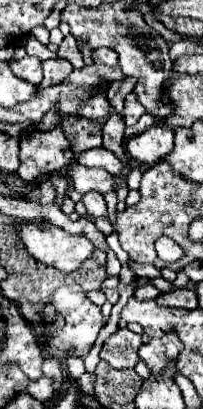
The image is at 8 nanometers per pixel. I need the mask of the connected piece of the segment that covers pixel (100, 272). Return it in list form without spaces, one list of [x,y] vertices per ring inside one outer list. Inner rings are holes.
[[[96,251],[86,263],[82,263],[82,267],[78,271],[74,271],[66,279],[78,283],[84,291],[94,291],[94,289],[102,287],[106,277],[108,277],[108,273],[106,273],[106,253]]]

